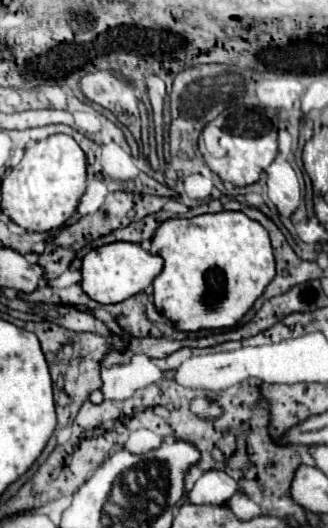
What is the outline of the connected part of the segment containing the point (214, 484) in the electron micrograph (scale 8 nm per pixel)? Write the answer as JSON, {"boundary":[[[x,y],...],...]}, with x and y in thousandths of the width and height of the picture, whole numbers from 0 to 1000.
{"boundary":[[[640,890],[622,894],[616,905],[591,917],[573,936],[585,955],[665,955],[665,947],[701,947],[713,936],[732,936],[732,920],[689,894]]]}

